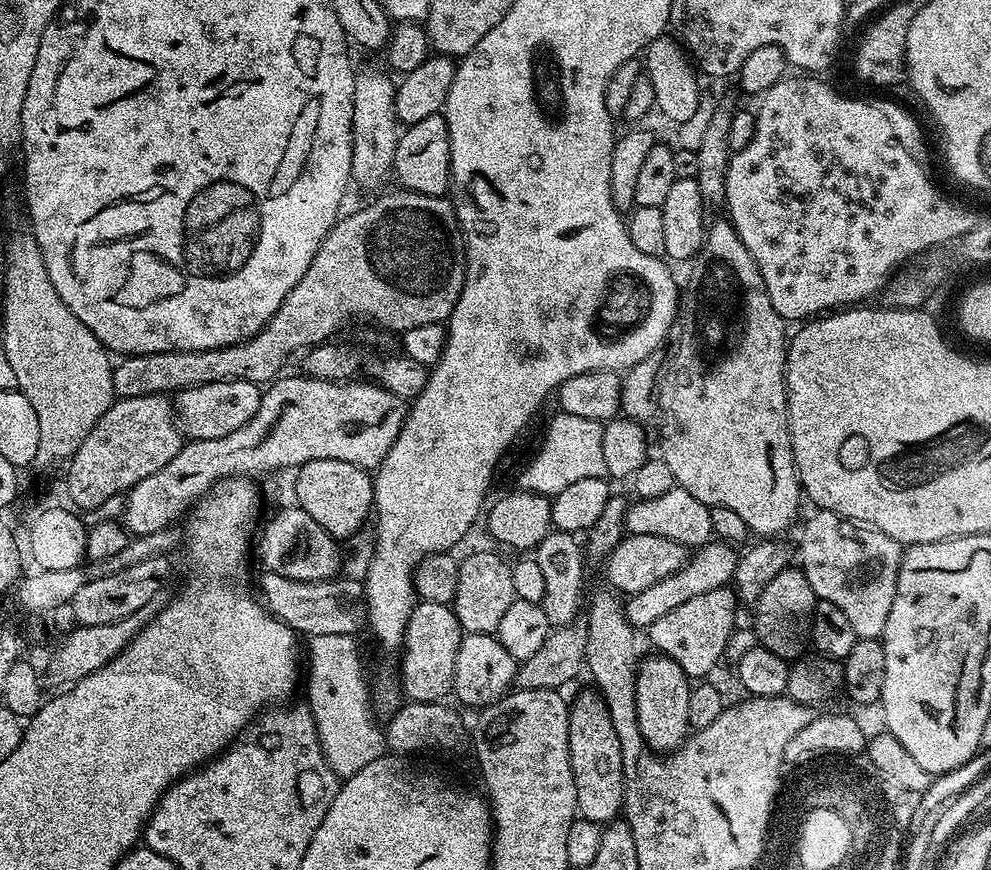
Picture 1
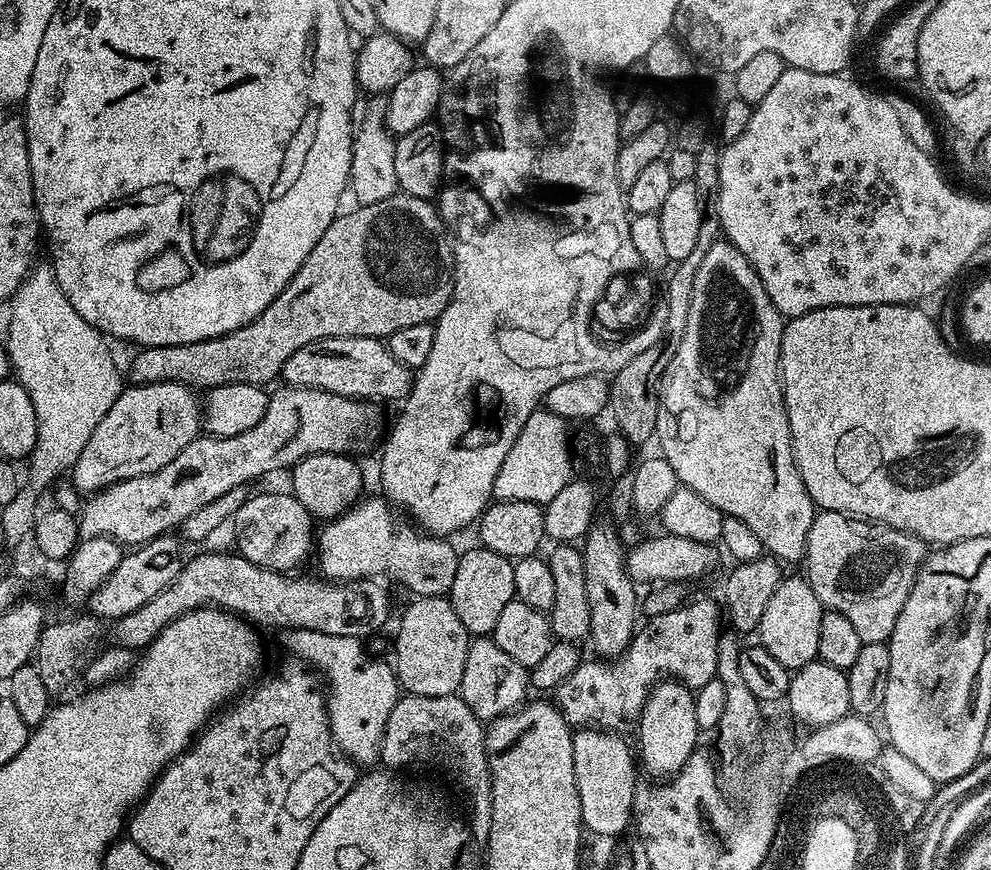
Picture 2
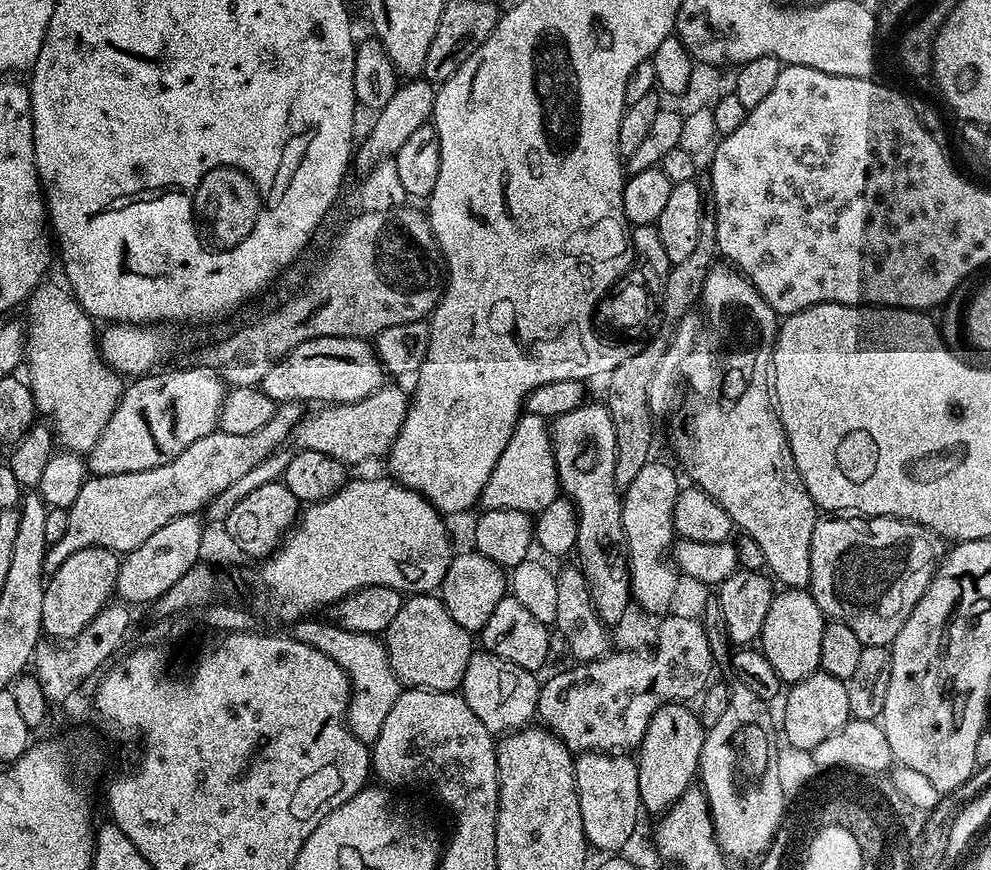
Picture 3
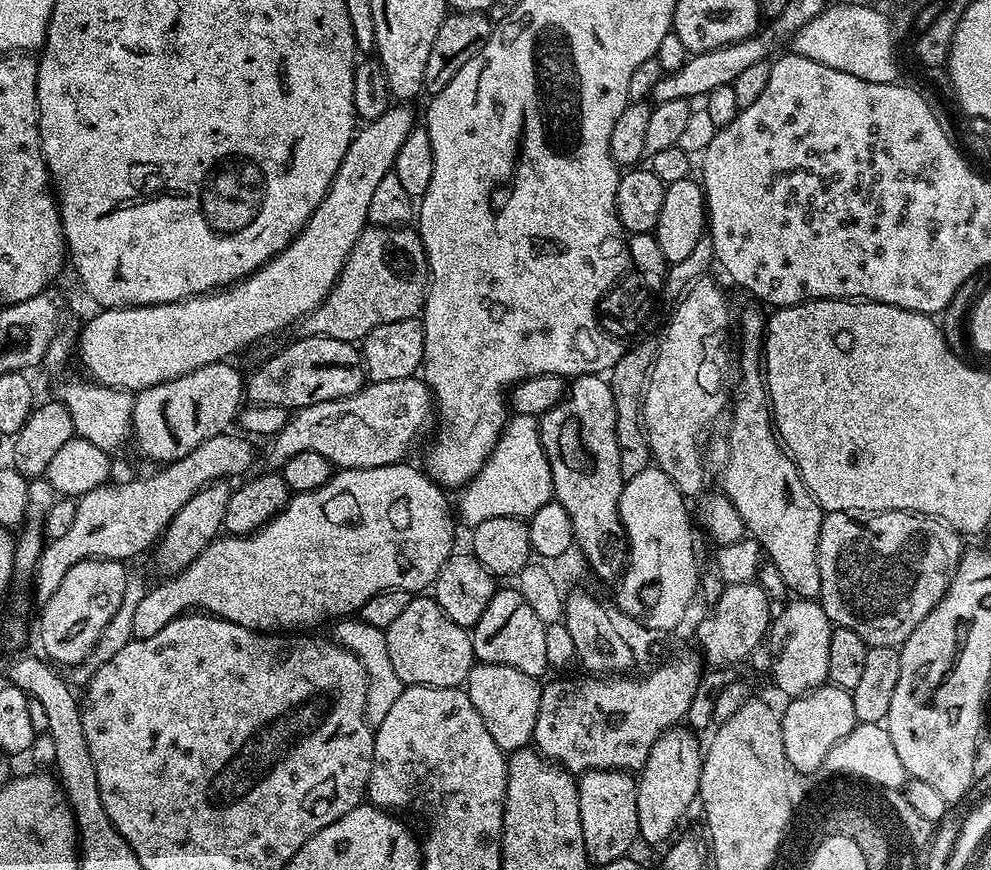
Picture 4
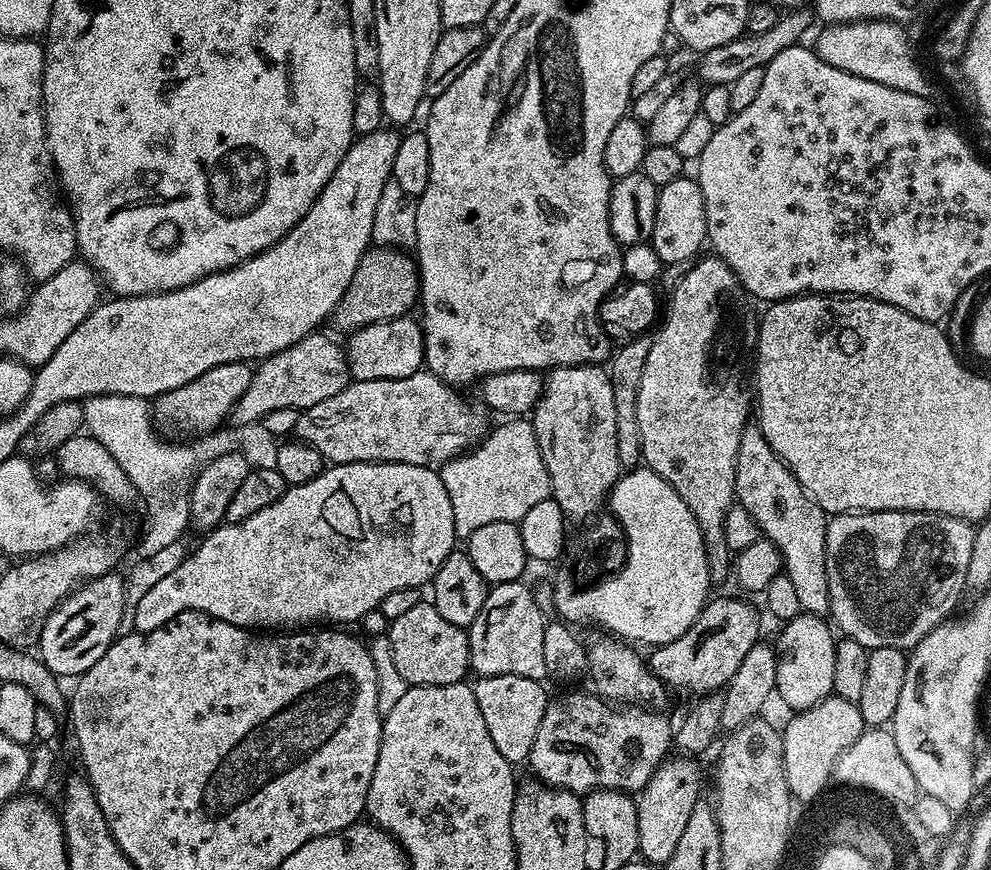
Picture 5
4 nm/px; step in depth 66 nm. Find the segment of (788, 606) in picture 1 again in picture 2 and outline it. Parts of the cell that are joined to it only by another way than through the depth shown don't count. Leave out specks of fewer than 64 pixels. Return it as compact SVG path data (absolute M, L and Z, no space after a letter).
M785 575L766 603L758 627L758 644L782 666L795 670L818 657L818 629L825 607L803 575Z

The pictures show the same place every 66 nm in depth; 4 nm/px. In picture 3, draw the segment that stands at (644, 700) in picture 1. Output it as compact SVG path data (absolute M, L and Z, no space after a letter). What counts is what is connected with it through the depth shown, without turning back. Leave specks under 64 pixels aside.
M684 702L664 704L656 711L654 718L650 718L650 726L646 726L646 734L635 757L640 802L645 813L667 812L697 779L706 729L699 715L688 708L691 707Z

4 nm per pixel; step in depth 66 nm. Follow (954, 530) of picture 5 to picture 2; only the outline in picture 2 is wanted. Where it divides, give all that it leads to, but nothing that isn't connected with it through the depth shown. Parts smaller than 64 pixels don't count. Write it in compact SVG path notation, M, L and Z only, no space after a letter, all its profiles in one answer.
M820 510L812 520L804 554L808 585L825 609L844 615L864 644L882 644L891 638L894 622L906 606L926 545L917 536L885 524Z

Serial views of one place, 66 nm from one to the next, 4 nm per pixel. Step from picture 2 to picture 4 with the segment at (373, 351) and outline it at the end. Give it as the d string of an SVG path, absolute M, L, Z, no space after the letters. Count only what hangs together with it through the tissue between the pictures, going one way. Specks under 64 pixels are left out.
M300 336L289 348L253 370L252 377L249 375L246 380L246 396L252 404L273 404L295 410L346 398L365 383L362 356L355 343L325 336Z

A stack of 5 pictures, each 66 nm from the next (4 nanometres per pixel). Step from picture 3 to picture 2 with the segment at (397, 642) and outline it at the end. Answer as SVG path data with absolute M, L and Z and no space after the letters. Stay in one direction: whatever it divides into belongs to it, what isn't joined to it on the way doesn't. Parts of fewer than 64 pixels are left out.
M447 595L418 596L411 602L413 604L401 614L400 629L396 632L396 680L409 696L455 696L460 690L462 670L466 670L470 633L462 626L462 618L454 614Z

